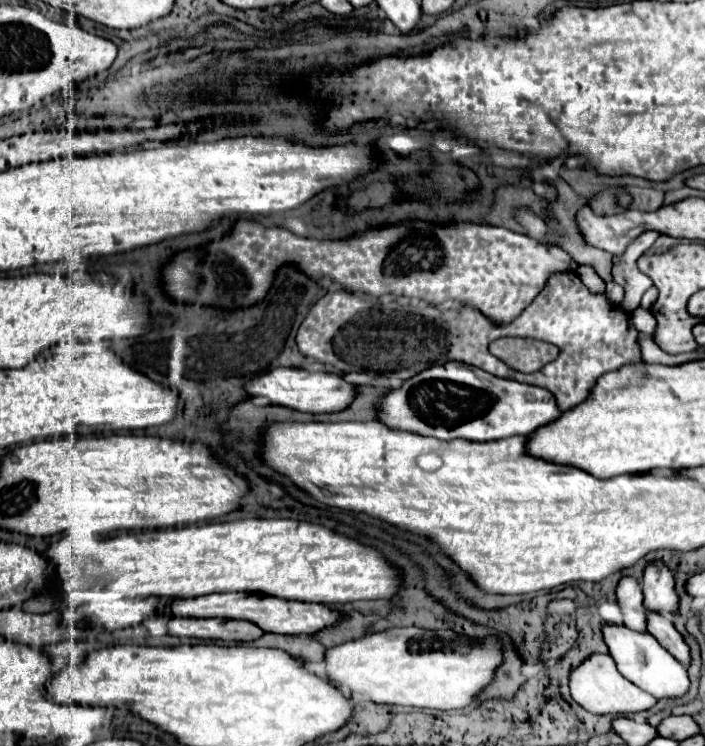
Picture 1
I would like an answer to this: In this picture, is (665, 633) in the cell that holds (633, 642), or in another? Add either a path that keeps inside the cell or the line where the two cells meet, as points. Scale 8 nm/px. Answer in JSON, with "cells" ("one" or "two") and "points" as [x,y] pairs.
{"cells":"two","points":[[647,632],[653,635],[656,641],[670,655],[673,655],[687,668]]}

